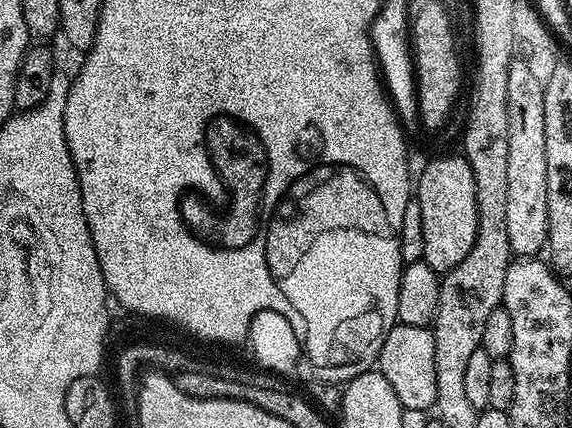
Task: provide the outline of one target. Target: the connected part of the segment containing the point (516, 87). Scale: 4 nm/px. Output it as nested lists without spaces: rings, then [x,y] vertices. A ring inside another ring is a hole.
[[[521,57],[509,65],[508,114],[508,245],[518,257],[534,257],[547,246],[548,185],[544,138],[545,84],[535,78]]]

